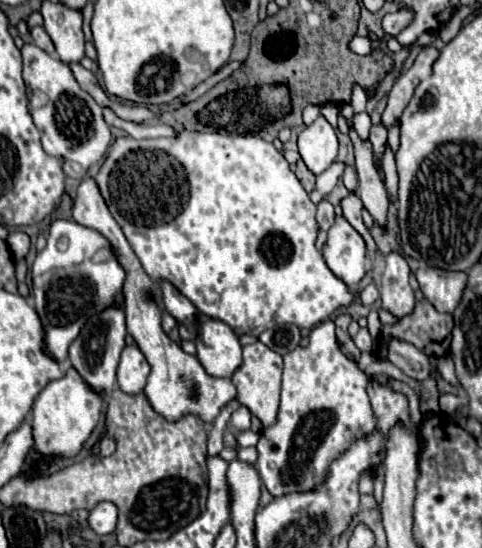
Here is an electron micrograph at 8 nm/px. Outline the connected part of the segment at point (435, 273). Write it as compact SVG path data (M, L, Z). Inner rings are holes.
M420 268L416 272L420 290L438 312L454 312L466 288L466 272L446 272L438 268Z

